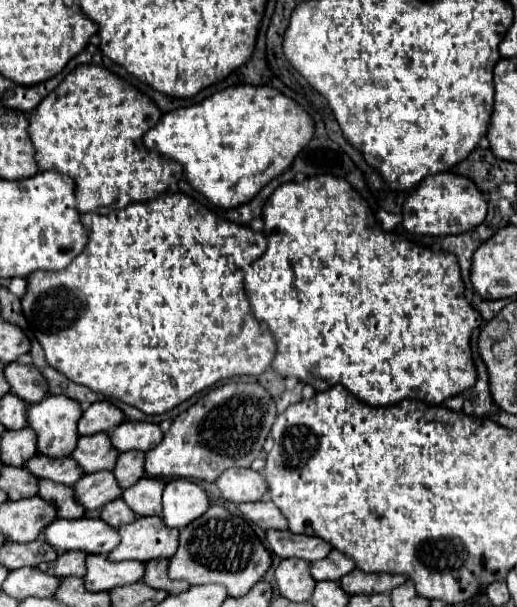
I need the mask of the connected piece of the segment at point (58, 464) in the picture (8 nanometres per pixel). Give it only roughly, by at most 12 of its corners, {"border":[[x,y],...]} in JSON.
{"border":[[35,455],[23,467],[37,479],[73,485],[83,475],[69,457]]}

